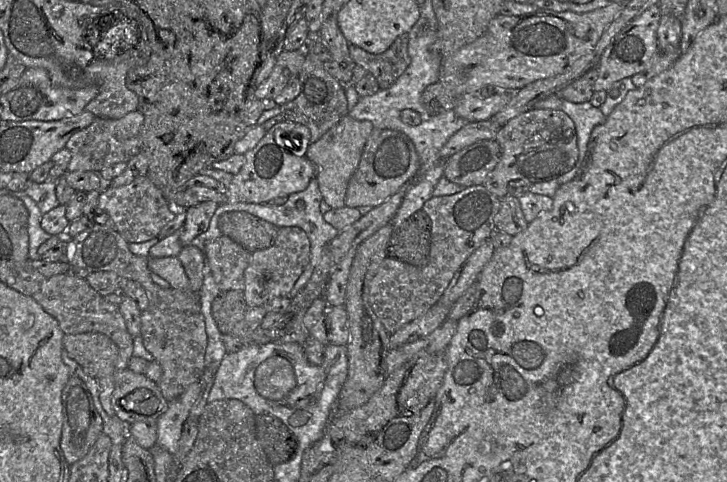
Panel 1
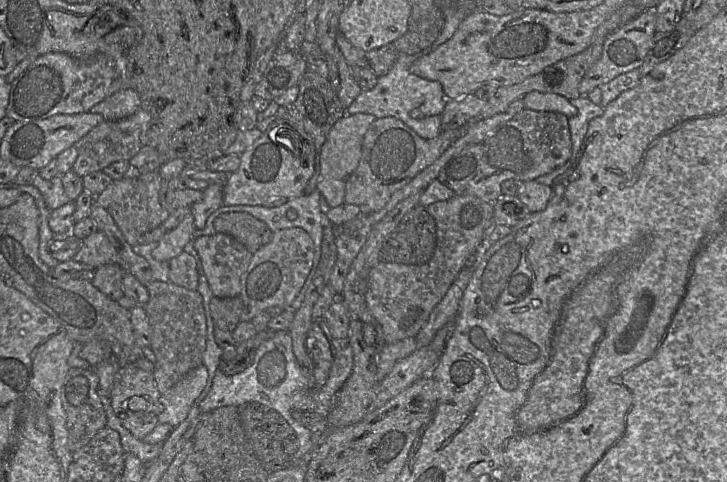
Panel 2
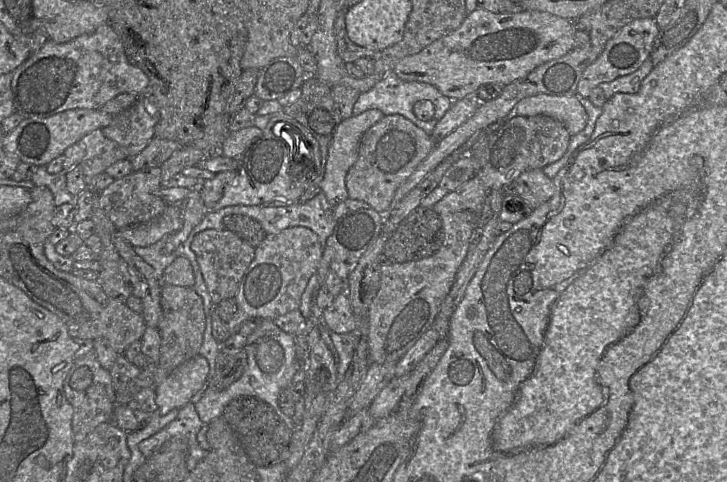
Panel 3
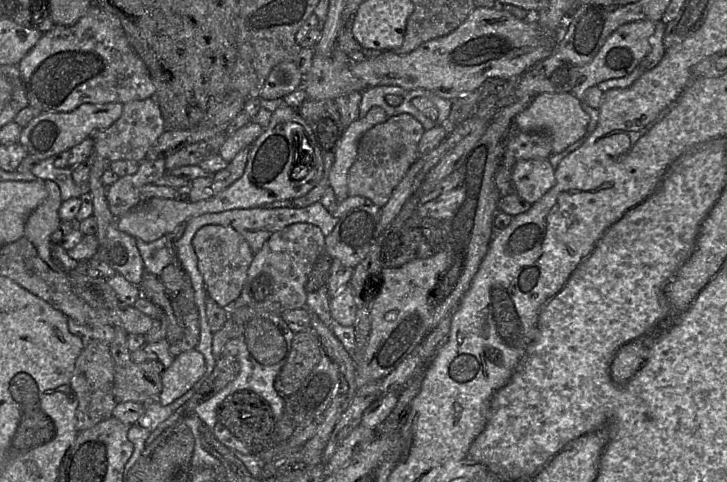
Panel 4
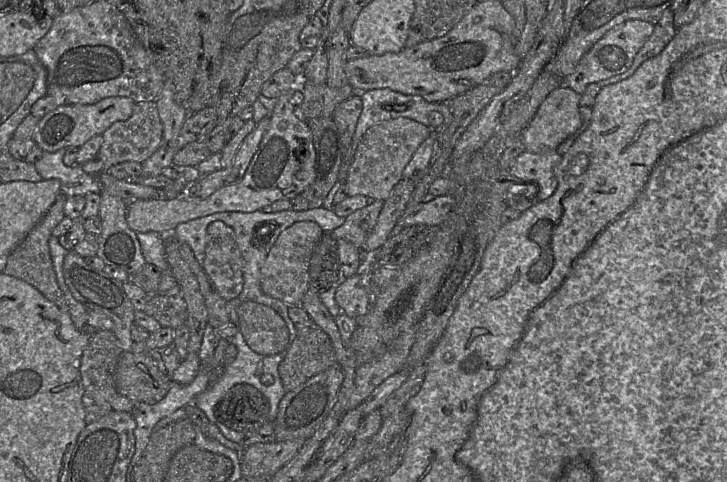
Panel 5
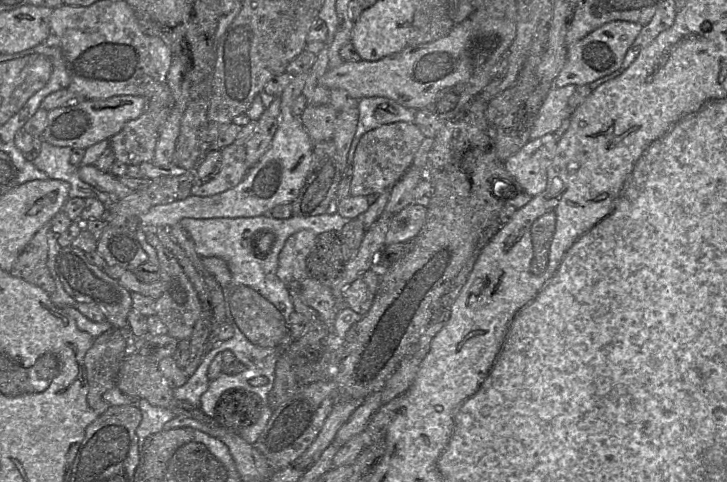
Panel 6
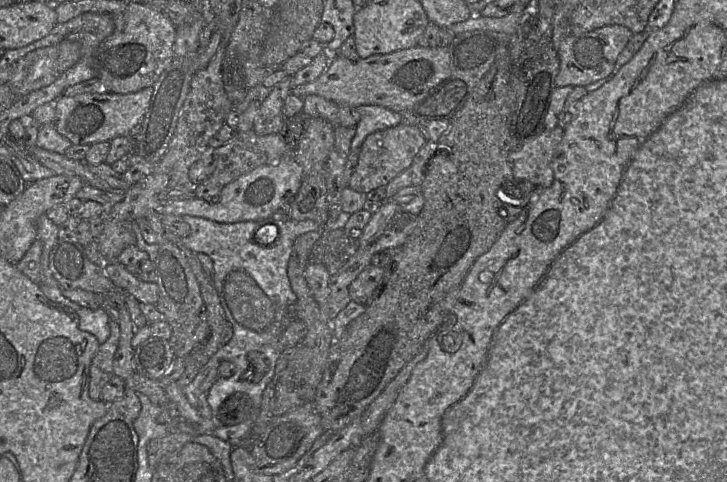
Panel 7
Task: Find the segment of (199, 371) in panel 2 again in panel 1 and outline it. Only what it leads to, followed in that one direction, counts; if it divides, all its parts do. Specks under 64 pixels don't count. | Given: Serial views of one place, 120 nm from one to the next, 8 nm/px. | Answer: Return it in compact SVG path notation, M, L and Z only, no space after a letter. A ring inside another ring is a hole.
M200 381L191 384L183 394L169 401L168 409L157 420L157 443L171 455L177 452L184 423L201 392Z

